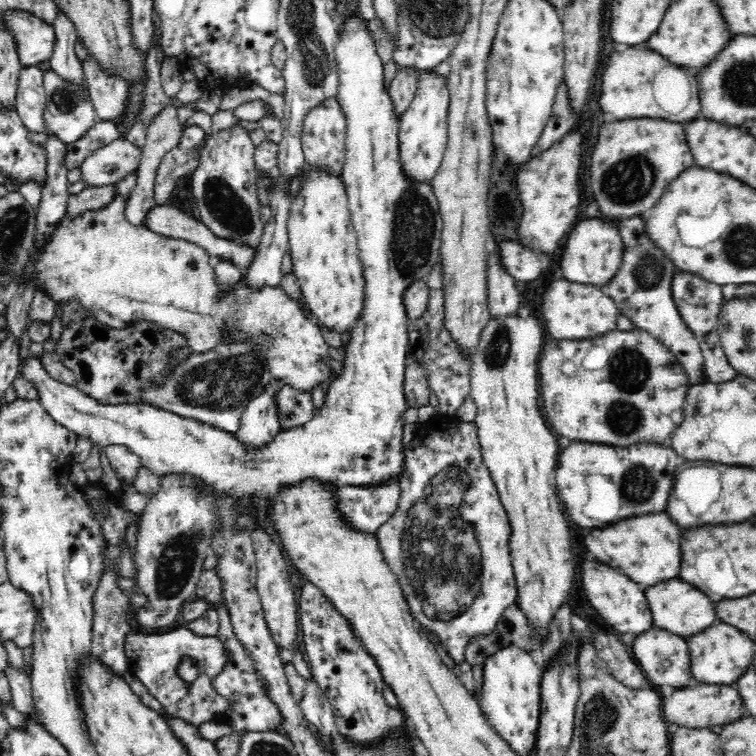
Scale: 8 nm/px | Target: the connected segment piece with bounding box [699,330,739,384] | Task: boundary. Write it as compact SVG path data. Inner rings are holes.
M716 330L700 337L701 351L705 358L704 376L712 384L734 380L739 372L730 365Z

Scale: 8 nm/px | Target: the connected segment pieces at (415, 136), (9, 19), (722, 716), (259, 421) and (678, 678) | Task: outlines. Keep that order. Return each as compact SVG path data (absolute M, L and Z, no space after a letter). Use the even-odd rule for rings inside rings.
M424 69L419 74L414 98L399 116L398 141L406 174L417 182L426 182L436 174L446 150L450 89L448 79L440 76L436 70Z
M22 10L5 11L2 18L5 18L6 25L17 38L22 66L45 67L56 46L54 25Z
M696 686L686 690L676 690L670 698L664 700L664 714L670 722L676 722L680 726L688 728L708 728L708 726L722 726L732 724L740 718L744 718L744 700L740 692L734 686Z
M272 378L246 405L236 432L239 439L248 445L263 445L279 433L278 392L283 385L277 378Z
M650 630L634 640L632 650L641 670L658 686L686 688L692 684L688 642L664 630Z

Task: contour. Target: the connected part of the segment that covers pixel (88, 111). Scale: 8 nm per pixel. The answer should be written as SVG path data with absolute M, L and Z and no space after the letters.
M45 67L43 87L45 88L46 98L44 121L46 121L47 133L56 133L64 143L76 142L99 120L85 78L82 82L78 83L68 81L68 79L64 78L61 74L58 74L56 69Z

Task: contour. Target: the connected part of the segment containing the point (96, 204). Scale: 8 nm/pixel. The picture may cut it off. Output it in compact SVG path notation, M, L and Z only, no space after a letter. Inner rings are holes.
M115 184L85 188L82 192L69 197L66 214L76 215L86 210L98 210L110 204L116 196L117 186Z

